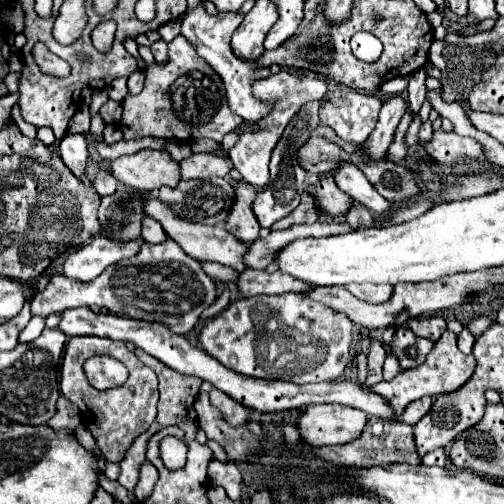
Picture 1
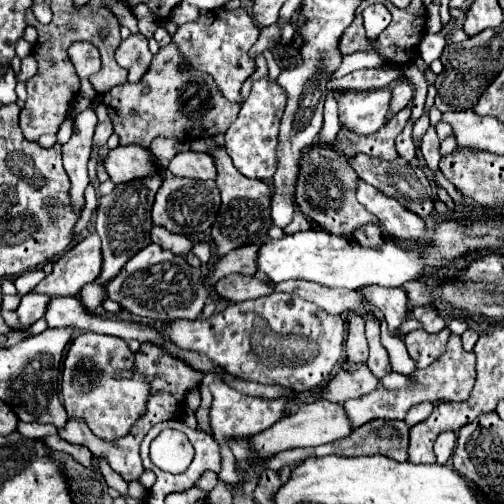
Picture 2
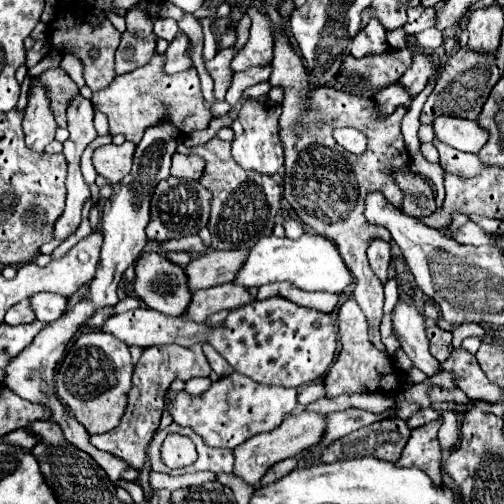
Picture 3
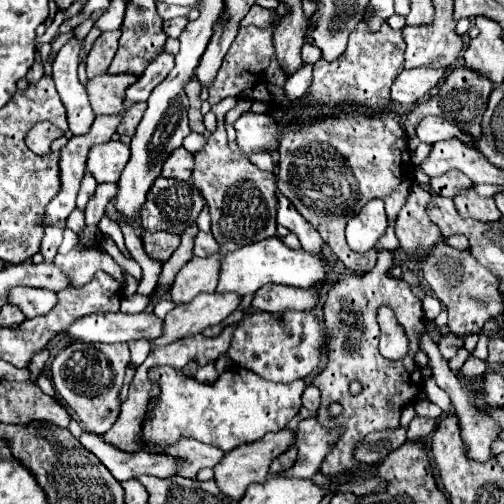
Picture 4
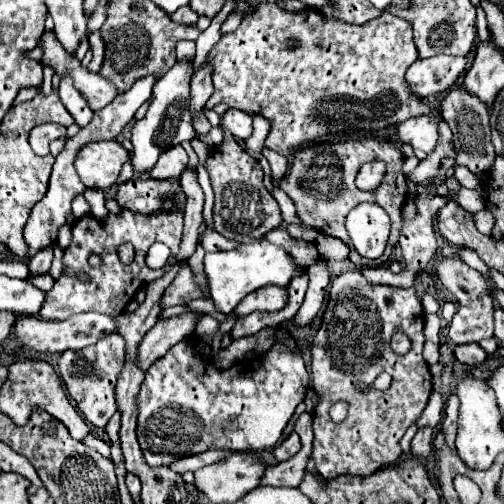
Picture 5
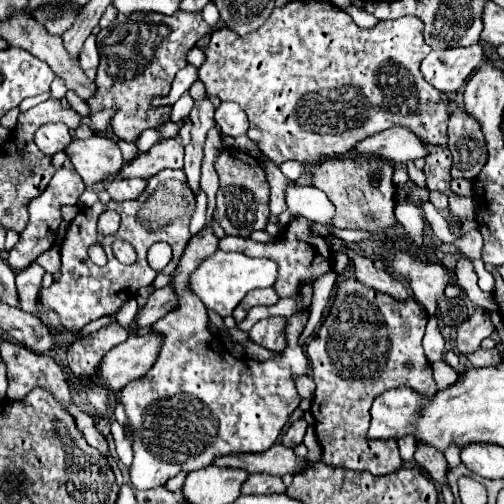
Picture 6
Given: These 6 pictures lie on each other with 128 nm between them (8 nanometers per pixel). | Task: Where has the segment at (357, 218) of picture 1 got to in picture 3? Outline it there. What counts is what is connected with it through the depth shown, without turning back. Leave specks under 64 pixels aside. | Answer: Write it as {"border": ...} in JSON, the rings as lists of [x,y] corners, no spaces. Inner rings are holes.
{"border":[[[370,240],[368,244],[368,260],[370,260],[370,268],[376,272],[376,276],[386,282],[388,280],[388,266],[390,266],[390,260],[392,260],[392,254],[390,254],[390,244],[386,240]]]}

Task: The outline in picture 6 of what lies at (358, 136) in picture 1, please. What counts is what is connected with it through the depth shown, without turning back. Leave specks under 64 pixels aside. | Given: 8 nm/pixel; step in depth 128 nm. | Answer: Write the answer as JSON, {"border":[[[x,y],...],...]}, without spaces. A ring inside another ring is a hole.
{"border":[[[474,44],[468,48],[432,50],[420,62],[420,72],[424,74],[428,84],[448,94],[464,86],[466,78],[480,66],[482,58],[484,58],[484,52],[480,44]]]}

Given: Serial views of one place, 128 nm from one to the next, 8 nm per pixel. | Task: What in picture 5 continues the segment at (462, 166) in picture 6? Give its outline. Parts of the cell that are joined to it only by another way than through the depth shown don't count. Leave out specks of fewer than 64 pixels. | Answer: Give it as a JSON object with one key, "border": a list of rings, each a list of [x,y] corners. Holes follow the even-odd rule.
{"border":[[[454,84],[442,104],[440,104],[440,114],[444,118],[444,122],[450,126],[452,134],[454,134],[454,144],[456,144],[456,162],[466,166],[470,172],[480,174],[480,172],[488,172],[494,164],[494,148],[490,142],[490,124],[488,124],[488,106],[478,98],[478,96],[470,96],[470,92],[464,88],[464,84]]]}

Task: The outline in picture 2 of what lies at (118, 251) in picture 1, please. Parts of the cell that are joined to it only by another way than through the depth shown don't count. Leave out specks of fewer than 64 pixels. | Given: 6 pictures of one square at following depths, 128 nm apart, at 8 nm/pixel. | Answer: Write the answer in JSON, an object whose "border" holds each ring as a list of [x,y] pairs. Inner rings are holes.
{"border":[[[96,234],[80,240],[74,248],[60,256],[54,270],[32,292],[48,296],[76,296],[84,284],[100,276],[102,252]]]}

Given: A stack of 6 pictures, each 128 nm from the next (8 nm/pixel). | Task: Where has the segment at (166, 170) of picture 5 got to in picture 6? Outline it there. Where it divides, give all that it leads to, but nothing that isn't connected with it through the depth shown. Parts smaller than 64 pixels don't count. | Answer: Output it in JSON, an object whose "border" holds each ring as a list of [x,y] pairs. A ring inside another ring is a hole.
{"border":[[[172,138],[172,140],[160,140],[156,142],[148,152],[138,154],[132,162],[124,164],[118,172],[124,178],[152,178],[164,168],[182,168],[184,160],[184,146]]]}

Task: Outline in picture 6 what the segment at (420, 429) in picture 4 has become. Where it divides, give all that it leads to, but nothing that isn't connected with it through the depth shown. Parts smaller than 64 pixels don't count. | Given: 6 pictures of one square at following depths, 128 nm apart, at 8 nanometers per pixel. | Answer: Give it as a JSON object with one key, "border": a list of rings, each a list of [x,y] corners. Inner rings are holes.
{"border":[[[418,444],[414,460],[436,480],[438,484],[446,482],[446,472],[448,472],[448,462],[442,452],[436,452],[436,448],[428,448],[428,444]]]}

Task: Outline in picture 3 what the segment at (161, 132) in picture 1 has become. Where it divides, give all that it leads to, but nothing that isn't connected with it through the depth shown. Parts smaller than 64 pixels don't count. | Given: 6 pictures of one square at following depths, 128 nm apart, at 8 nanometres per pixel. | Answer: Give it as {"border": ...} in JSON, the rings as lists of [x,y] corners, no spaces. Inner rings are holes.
{"border":[[[164,54],[152,56],[150,64],[118,76],[106,90],[100,90],[92,98],[94,108],[102,110],[108,116],[110,134],[124,134],[126,140],[138,144],[146,128],[156,126],[162,120],[170,120],[182,136],[188,136],[194,130],[208,128],[210,120],[214,118],[212,112],[204,106],[202,90],[198,72],[194,68],[180,72],[180,74],[166,74],[164,72]]]}

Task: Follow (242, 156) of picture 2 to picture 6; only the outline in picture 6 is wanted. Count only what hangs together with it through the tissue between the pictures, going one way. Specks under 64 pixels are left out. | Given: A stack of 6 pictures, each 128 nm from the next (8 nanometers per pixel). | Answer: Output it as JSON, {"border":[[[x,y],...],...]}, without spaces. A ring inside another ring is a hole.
{"border":[[[222,102],[216,110],[216,124],[230,136],[242,136],[248,132],[248,118],[244,110],[234,102]]]}

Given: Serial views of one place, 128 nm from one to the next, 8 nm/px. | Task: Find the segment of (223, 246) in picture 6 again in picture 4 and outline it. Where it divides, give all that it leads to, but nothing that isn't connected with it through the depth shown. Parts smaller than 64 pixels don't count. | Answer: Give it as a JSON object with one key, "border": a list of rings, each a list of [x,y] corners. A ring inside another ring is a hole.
{"border":[[[198,232],[196,234],[196,240],[194,240],[194,256],[208,256],[208,254],[214,254],[218,250],[220,250],[220,246],[214,240],[212,234],[206,234],[206,232]]]}

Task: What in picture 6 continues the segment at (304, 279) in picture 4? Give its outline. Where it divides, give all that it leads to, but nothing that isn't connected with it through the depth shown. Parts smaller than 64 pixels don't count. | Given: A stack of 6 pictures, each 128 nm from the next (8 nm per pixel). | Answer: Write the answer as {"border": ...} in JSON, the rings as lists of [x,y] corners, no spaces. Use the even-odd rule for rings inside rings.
{"border":[[[218,250],[216,256],[204,260],[190,276],[192,292],[204,302],[206,308],[216,310],[222,318],[232,314],[232,310],[240,304],[240,300],[254,288],[268,288],[274,286],[278,276],[278,266],[274,260],[268,258],[248,258],[238,252],[222,252]]]}

